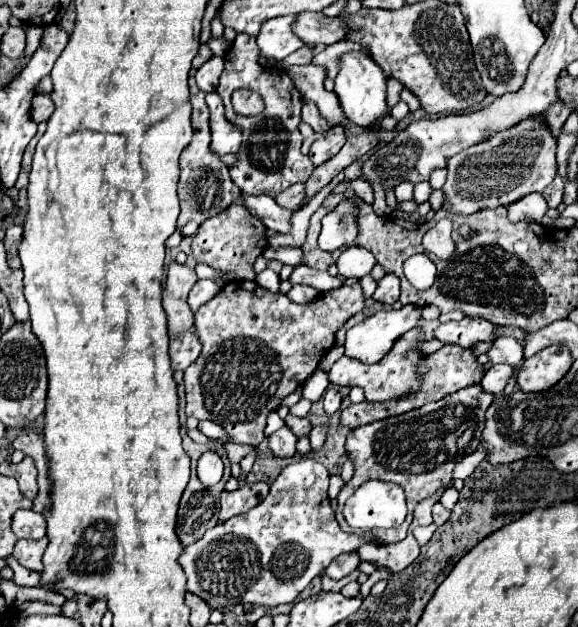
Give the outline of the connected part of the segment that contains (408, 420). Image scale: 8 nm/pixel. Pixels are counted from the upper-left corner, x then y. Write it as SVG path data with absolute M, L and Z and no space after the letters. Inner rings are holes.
M471 385L465 389L459 389L457 393L447 395L445 399L427 403L419 409L413 409L409 413L383 419L383 457L379 455L379 423L369 423L363 427L355 427L347 433L347 451L349 457L355 463L355 475L353 479L341 489L337 501L337 519L341 523L341 529L347 533L371 533L381 543L397 543L407 535L407 527L413 519L413 509L421 499L427 499L435 495L439 489L447 487L453 479L455 465L469 453L477 449L481 443L483 423L485 423L485 411L493 403L495 395L483 391L483 387ZM367 479L383 479L391 483L399 483L407 493L407 507L409 515L405 523L399 529L387 529L387 531L353 531L345 519L343 519L343 505L345 501L355 493L355 489L365 483Z

